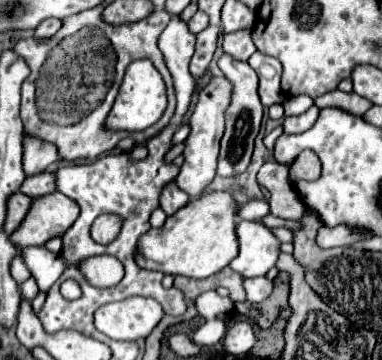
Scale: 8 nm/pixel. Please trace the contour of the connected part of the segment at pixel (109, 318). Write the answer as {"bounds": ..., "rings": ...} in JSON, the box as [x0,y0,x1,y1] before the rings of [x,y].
{"bounds":[94,296,164,340],"rings":[[[130,296],[98,308],[94,314],[94,324],[112,340],[138,340],[146,338],[162,316],[164,310],[154,298]]]}

